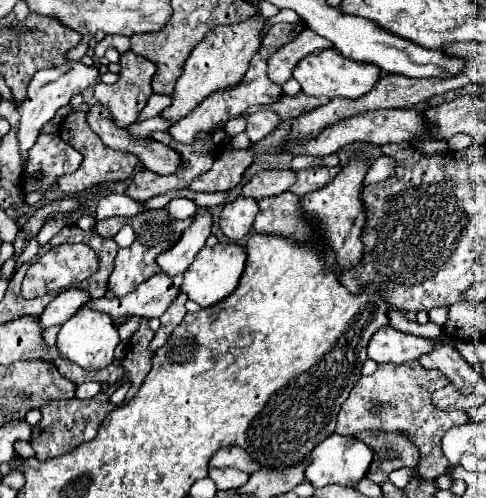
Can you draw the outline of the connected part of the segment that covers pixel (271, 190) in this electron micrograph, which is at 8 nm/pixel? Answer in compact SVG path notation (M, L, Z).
M264 170L254 174L252 180L244 184L242 196L252 196L256 200L262 200L266 196L286 192L294 184L294 180L296 176L292 170Z

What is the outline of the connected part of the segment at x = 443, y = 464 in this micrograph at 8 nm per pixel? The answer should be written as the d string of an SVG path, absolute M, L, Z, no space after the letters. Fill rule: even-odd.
M418 360L406 364L380 364L378 370L370 376L362 376L356 388L350 392L346 402L342 404L336 420L338 434L358 434L364 430L382 430L382 432L398 432L404 434L410 442L416 444L420 452L420 460L416 472L424 480L432 480L442 476L450 462L442 454L440 440L446 430L452 426L466 424L470 420L468 412L460 410L438 410L432 406L432 392L446 386L448 380L438 370L426 370Z

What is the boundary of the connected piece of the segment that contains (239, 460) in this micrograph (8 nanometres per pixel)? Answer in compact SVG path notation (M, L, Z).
M232 446L232 448L222 448L214 454L214 458L210 460L210 466L214 468L236 468L236 470L242 470L246 474L252 474L256 472L260 466L238 446Z

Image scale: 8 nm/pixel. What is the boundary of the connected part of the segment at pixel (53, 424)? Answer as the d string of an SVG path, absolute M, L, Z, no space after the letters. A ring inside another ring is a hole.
M110 384L106 390L102 390L98 396L90 400L50 400L50 404L44 404L40 408L42 420L32 426L32 438L30 444L36 452L36 458L56 458L62 454L72 452L76 446L80 446L86 440L92 440L98 432L98 426L102 424L106 412L116 410L118 406L110 402L110 396L114 394L118 384Z

